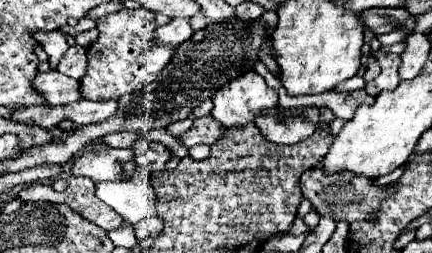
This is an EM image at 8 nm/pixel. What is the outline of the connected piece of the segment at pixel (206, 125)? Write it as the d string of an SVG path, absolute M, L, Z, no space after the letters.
M206 115L206 117L202 117L202 119L194 119L192 127L190 127L182 137L178 137L178 139L180 139L180 143L182 143L186 149L190 149L190 147L194 147L194 145L198 145L198 143L212 145L212 143L220 137L220 133L224 133L224 129L218 127L216 121L214 121L210 115Z

